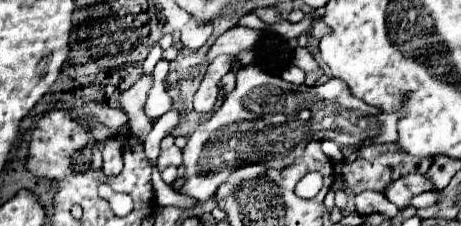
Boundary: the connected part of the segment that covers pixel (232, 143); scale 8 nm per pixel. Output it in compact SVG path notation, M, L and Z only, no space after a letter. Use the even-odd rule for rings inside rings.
M245 66L237 72L237 86L217 114L201 122L189 136L183 148L185 182L179 192L197 202L205 202L213 198L219 184L237 168L247 164L275 164L281 168L299 158L305 152L305 144L315 138L329 138L341 146L357 148L395 142L395 126L403 110L405 108L399 106L393 112L383 112L377 106L363 104L359 98L353 98L347 84L337 78L329 78L317 86L293 86L275 74L263 72L259 66ZM229 124L241 126L241 130L237 130L239 134L229 134Z

